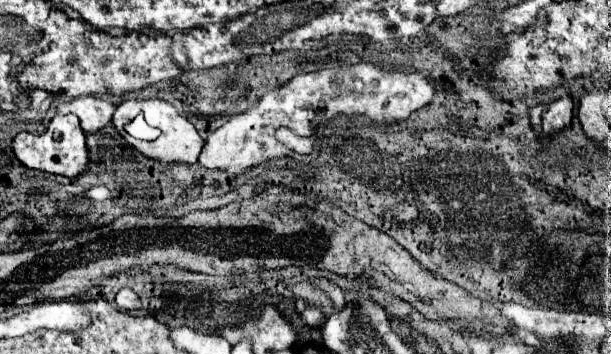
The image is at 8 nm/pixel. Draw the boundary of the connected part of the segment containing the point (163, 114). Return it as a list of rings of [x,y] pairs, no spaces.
[[[131,98],[131,100],[125,100],[125,102],[117,104],[117,110],[115,110],[115,114],[113,114],[113,124],[115,124],[115,128],[119,130],[119,134],[127,134],[123,126],[125,126],[125,122],[129,122],[139,110],[145,114],[147,124],[161,128],[161,136],[159,136],[157,140],[151,140],[151,142],[137,140],[137,138],[133,138],[133,136],[125,136],[125,140],[127,140],[133,148],[137,148],[141,154],[145,154],[145,156],[149,156],[149,158],[163,160],[163,162],[187,162],[187,164],[191,164],[191,162],[195,162],[195,160],[199,158],[201,148],[203,148],[203,138],[197,134],[195,126],[193,126],[183,114],[179,114],[179,110],[177,110],[173,104],[169,104],[169,102],[161,100],[161,98],[149,98],[149,100]]]

